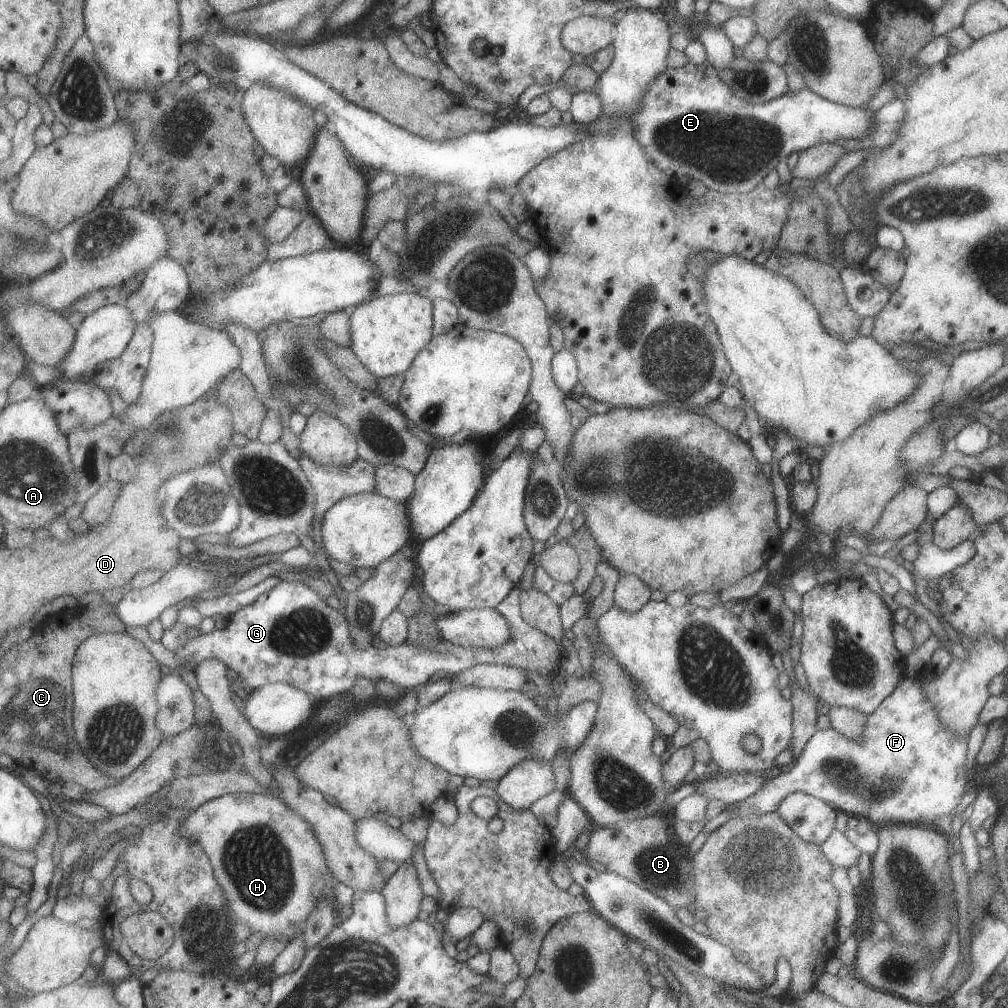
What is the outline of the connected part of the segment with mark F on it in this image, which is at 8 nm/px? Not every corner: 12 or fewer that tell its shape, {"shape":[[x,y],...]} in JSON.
{"shape":[[905,677],[859,736],[816,730],[731,816],[790,792],[870,825],[931,825],[965,792],[968,736]]}

